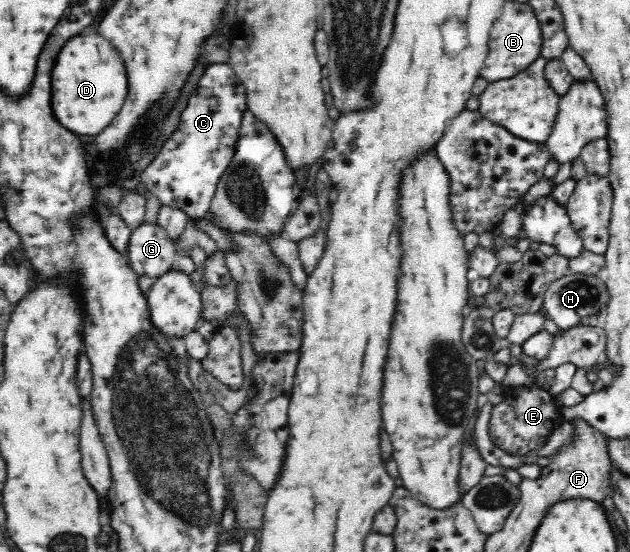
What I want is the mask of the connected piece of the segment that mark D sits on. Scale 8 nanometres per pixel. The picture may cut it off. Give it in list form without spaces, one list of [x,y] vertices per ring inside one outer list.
[[[97,33],[77,36],[77,38],[71,38],[61,48],[61,52],[55,58],[55,66],[51,74],[51,104],[53,104],[53,114],[65,128],[71,128],[77,134],[99,134],[115,118],[125,96],[127,96],[125,66],[121,62],[119,52],[105,37]]]

